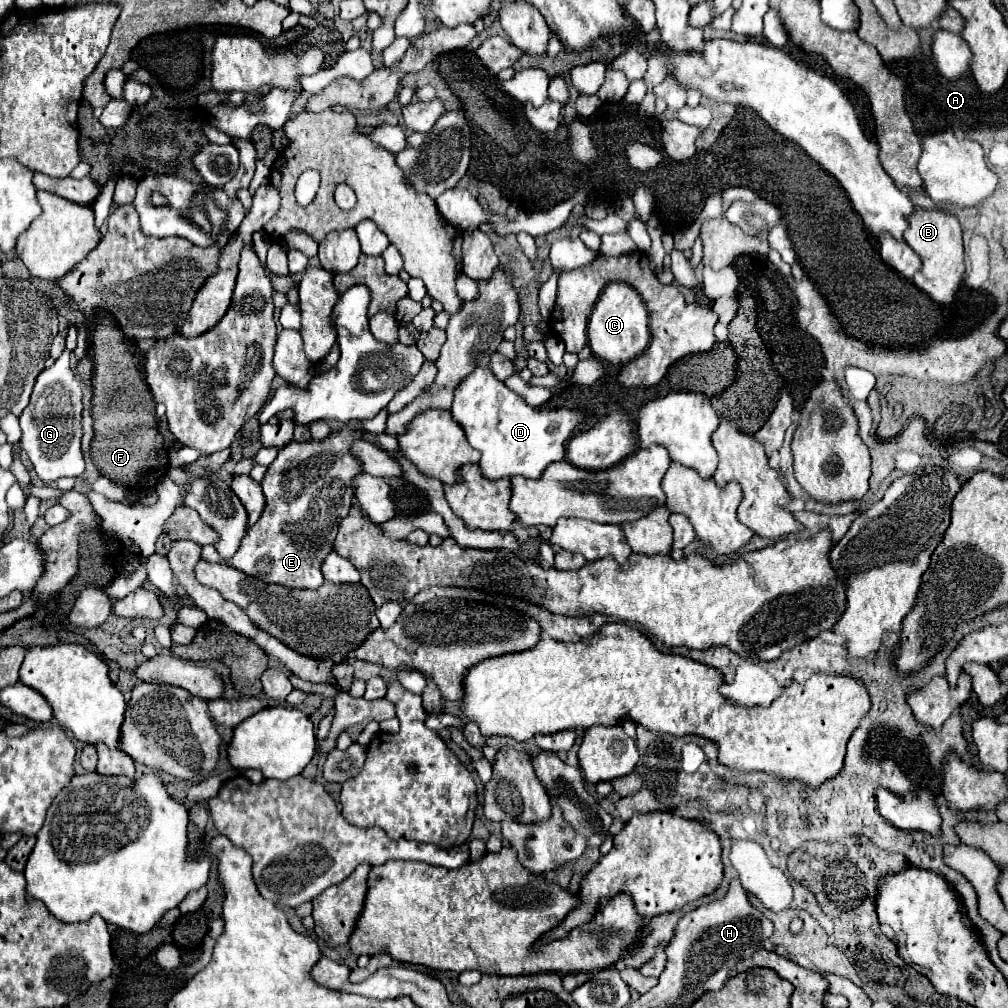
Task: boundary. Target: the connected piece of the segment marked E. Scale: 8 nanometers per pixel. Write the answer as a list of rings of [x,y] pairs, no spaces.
[[[340,428],[332,430],[330,436],[322,442],[310,440],[310,442],[290,442],[284,446],[276,460],[268,466],[266,476],[262,480],[262,492],[266,498],[266,508],[260,516],[260,520],[248,528],[246,536],[240,542],[238,552],[230,560],[222,560],[213,545],[202,546],[202,560],[206,562],[222,562],[228,564],[248,576],[254,576],[258,580],[270,582],[270,584],[282,584],[290,588],[316,588],[324,582],[324,576],[320,572],[320,560],[328,552],[332,552],[332,540],[336,538],[336,528],[340,520],[348,514],[352,500],[354,500],[354,486],[352,478],[362,474],[362,464],[352,456],[352,442],[362,438],[362,430],[354,428]]]

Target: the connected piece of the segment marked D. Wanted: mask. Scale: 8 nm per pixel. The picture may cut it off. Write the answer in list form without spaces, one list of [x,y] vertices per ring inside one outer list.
[[[476,368],[454,392],[452,416],[466,432],[472,448],[480,450],[480,468],[484,476],[494,478],[540,478],[542,472],[566,458],[568,440],[588,424],[588,414],[580,408],[538,408],[508,390],[490,370]]]

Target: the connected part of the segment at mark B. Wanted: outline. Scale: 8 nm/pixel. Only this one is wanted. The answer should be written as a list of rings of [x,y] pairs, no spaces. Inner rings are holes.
[[[922,208],[908,216],[908,230],[904,232],[904,242],[922,258],[922,270],[914,274],[914,284],[924,290],[932,300],[940,304],[950,304],[964,274],[964,248],[962,248],[962,228],[956,216],[942,208]]]

